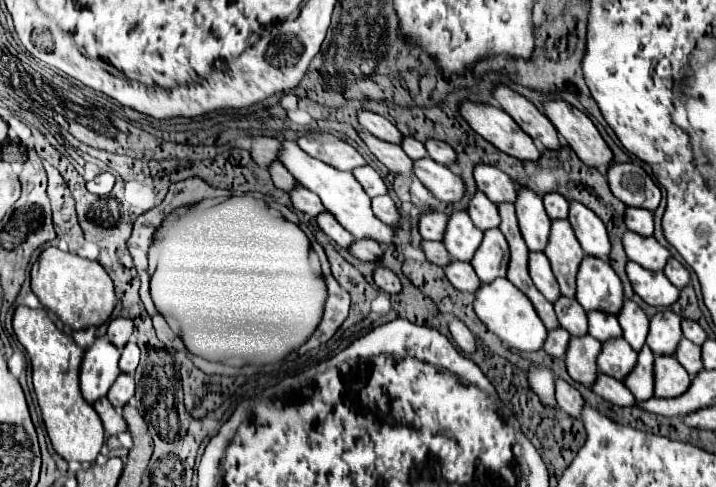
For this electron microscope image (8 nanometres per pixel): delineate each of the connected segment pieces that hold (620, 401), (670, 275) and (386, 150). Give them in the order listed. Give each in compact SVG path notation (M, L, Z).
M598 374L598 380L594 382L592 390L594 390L600 398L604 398L606 402L616 404L616 406L622 406L622 408L636 404L634 394L632 394L622 382L618 382L618 380L614 380L614 378L608 378L606 374Z
M670 258L668 260L668 264L666 264L666 268L664 268L664 274L666 274L666 278L676 286L676 288L684 288L684 286L688 286L688 282L690 282L690 274L688 274L688 270L676 260L676 258Z
M360 132L360 138L366 142L366 146L370 148L370 152L390 170L396 174L412 174L412 158L406 156L406 152L398 146L398 144L390 144L390 142L382 142L380 138L368 134L368 132Z

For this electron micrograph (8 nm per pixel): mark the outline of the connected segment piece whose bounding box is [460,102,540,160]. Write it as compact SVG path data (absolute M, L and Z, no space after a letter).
M464 102L460 114L490 144L494 144L504 154L510 154L520 160L538 160L540 152L534 146L534 140L500 108L490 104Z

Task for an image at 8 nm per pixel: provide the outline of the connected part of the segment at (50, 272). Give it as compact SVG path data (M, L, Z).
M58 248L42 250L38 262L32 266L32 292L44 308L52 310L72 330L102 326L110 318L116 304L114 284L98 262L80 258L72 252L62 252Z

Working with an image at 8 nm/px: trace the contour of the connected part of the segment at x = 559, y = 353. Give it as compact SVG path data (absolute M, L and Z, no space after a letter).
M556 328L556 330L548 332L544 350L554 358L564 358L566 356L566 348L568 348L568 340L570 340L570 334L564 328Z

